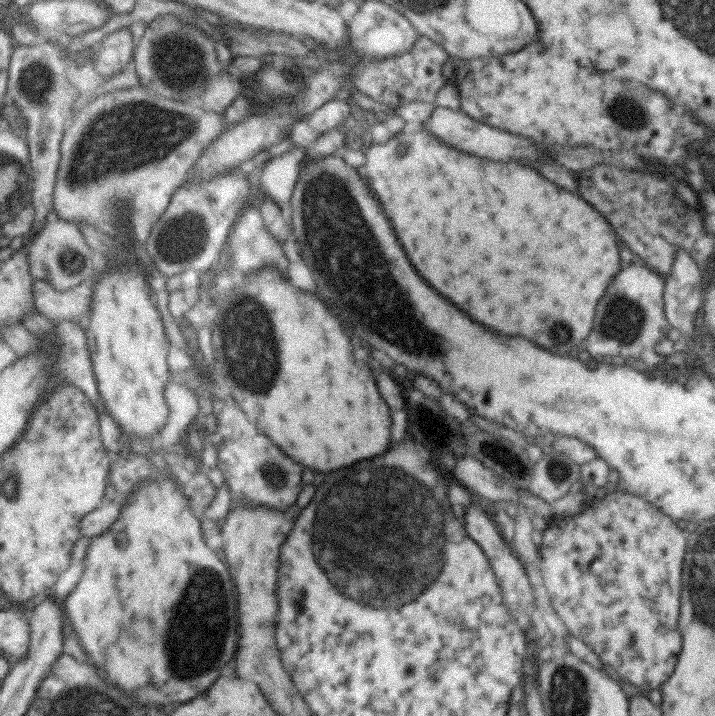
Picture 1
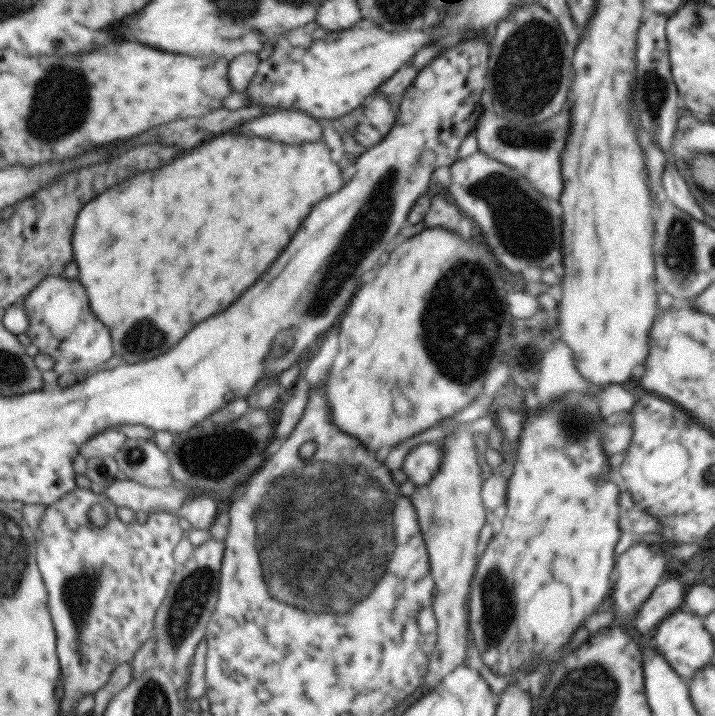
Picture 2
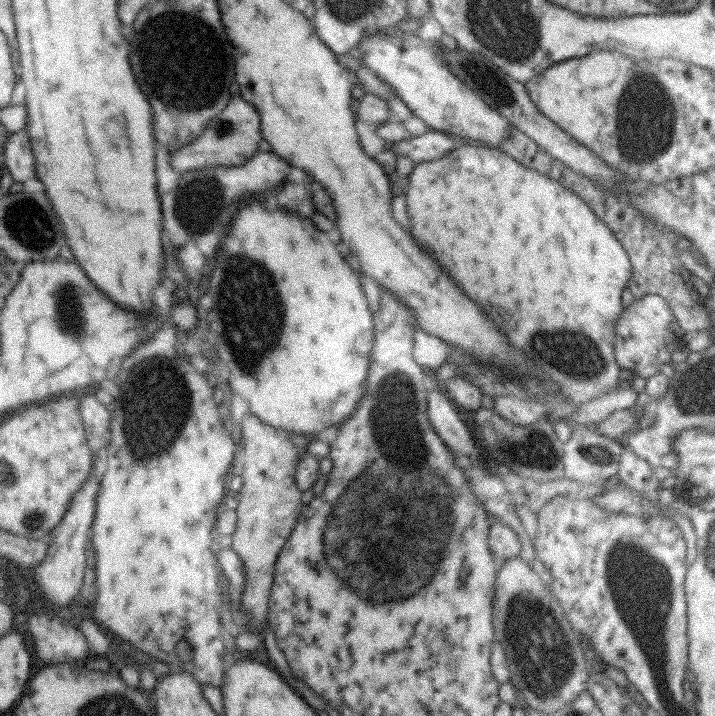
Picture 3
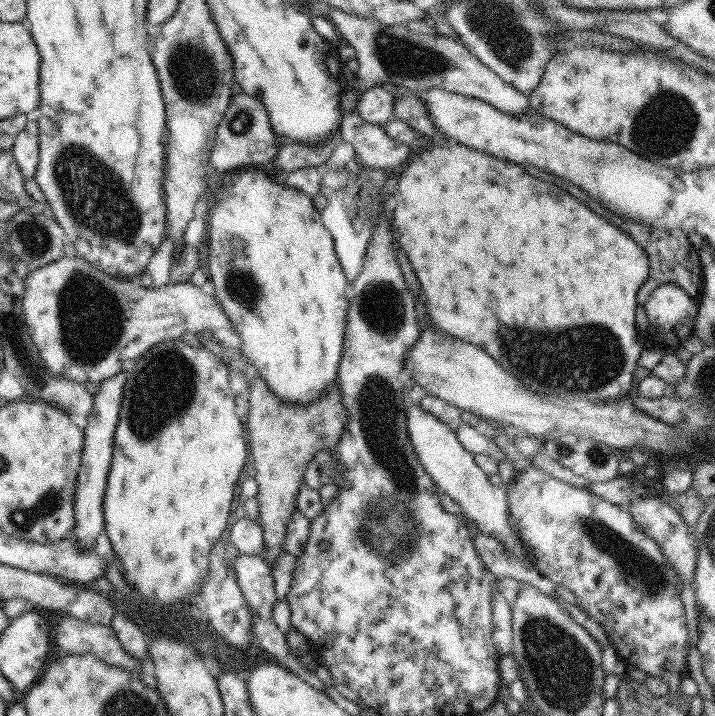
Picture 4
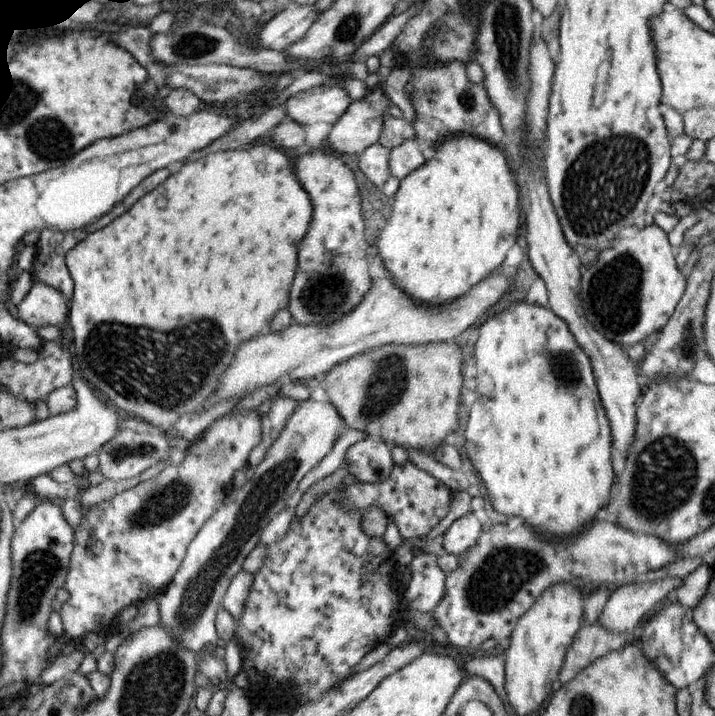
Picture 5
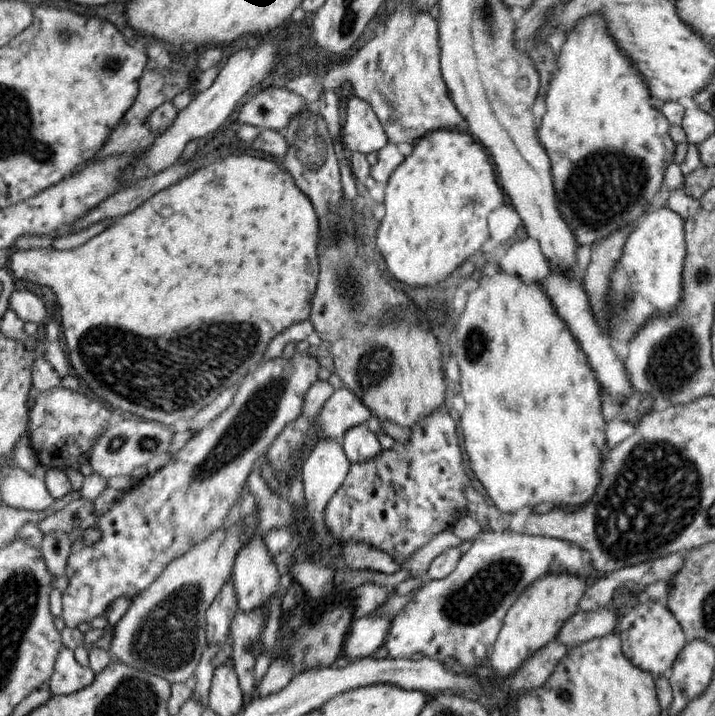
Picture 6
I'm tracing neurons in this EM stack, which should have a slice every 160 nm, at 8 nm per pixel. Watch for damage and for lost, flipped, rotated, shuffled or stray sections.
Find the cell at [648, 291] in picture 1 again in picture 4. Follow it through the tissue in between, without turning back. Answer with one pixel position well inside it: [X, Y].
[672, 316]

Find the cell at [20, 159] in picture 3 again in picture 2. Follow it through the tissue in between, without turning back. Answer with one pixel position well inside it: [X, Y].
[675, 188]

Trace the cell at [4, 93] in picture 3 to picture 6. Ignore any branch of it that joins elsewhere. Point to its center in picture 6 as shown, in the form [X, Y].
[675, 63]

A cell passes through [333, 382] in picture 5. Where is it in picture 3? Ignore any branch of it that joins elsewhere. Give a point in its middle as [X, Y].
[270, 505]

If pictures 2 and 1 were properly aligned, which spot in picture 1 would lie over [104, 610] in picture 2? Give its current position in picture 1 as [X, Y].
[625, 619]

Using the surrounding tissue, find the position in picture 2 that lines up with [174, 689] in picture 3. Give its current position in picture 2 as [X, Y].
[516, 677]

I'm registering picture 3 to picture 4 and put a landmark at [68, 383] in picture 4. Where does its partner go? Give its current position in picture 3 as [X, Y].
[62, 372]

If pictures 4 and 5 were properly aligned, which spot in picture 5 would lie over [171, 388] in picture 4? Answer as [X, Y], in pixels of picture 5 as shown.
[547, 369]

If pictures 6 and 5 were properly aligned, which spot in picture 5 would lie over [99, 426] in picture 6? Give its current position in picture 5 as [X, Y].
[102, 424]

